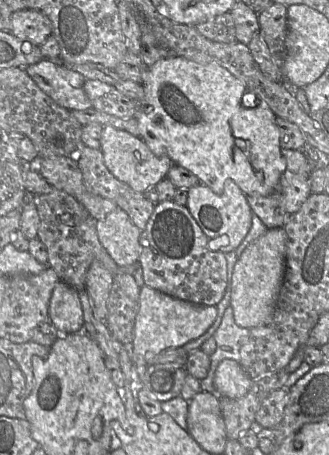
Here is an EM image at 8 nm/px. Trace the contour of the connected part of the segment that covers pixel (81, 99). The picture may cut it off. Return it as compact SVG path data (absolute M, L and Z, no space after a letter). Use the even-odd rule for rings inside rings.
M43 59L27 66L25 71L58 105L70 111L92 108L92 103L84 90L86 78L71 67Z

